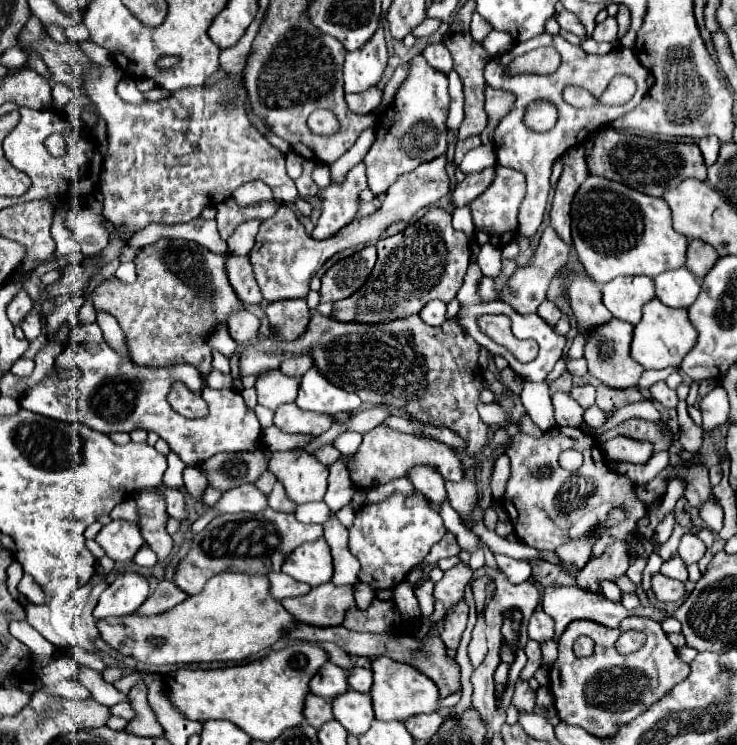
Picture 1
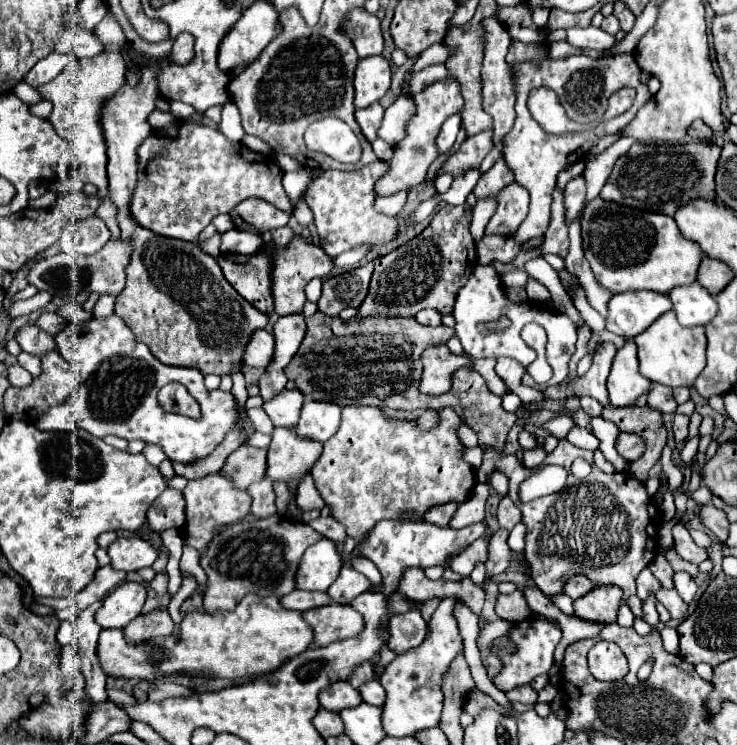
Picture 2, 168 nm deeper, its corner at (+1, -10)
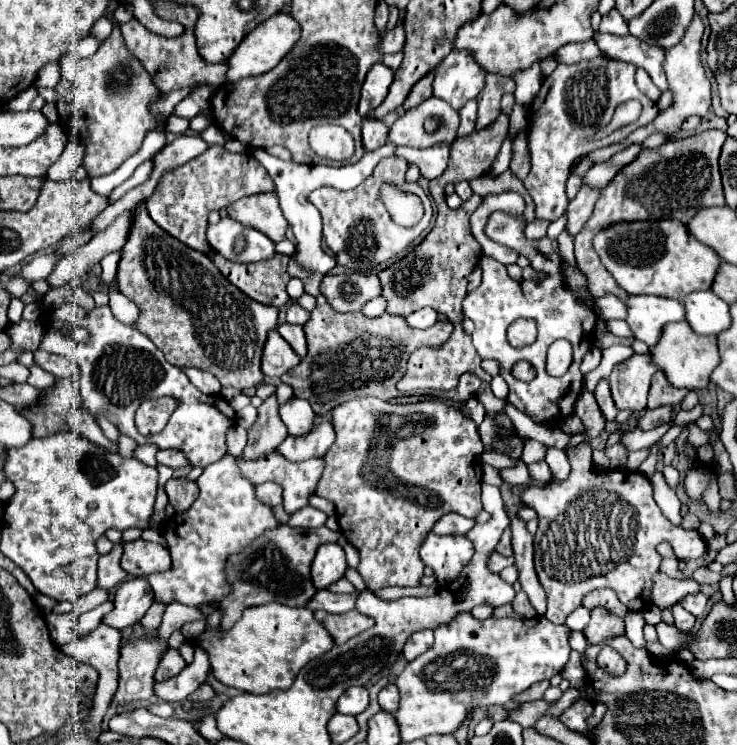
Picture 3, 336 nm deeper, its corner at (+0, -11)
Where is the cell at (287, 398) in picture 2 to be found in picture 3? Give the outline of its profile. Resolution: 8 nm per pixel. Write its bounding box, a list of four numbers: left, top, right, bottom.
[280,398,316,436]

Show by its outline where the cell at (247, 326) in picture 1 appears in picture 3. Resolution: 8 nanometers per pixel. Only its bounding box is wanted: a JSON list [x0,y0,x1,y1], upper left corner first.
[262,330,300,378]

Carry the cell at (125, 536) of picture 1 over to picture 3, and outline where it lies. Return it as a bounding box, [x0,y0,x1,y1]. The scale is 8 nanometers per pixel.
[120,538,172,576]

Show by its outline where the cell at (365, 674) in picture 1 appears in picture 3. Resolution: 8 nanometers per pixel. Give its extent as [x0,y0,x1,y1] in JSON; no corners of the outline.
[378,684,400,712]

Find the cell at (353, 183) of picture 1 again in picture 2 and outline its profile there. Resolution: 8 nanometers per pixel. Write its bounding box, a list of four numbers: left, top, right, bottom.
[305,161,401,257]

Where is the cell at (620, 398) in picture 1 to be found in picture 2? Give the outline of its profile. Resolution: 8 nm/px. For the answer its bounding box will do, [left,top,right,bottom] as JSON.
[601,405,667,483]

